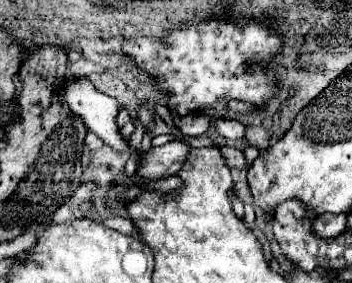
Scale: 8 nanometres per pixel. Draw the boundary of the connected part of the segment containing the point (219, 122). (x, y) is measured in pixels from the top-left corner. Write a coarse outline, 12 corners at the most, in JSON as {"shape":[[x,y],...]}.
{"shape":[[217,117],[213,127],[225,139],[241,139],[245,125]]}

